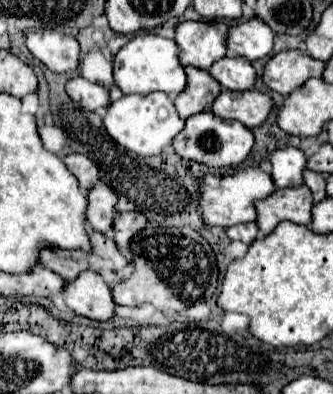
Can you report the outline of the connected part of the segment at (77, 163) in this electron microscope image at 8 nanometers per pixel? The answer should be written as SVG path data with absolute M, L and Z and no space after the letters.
M70 154L64 158L64 164L68 166L70 172L76 174L80 186L84 192L90 192L92 186L98 182L98 166L84 154Z

